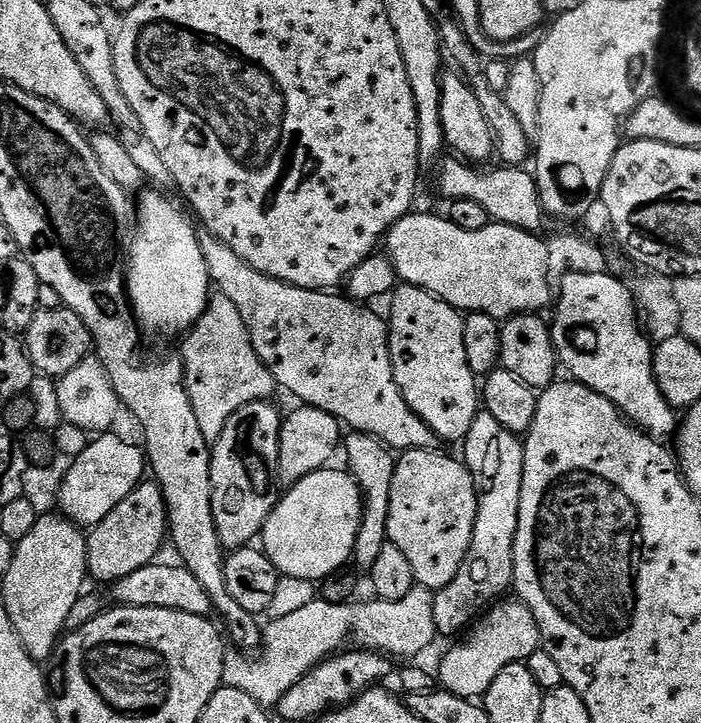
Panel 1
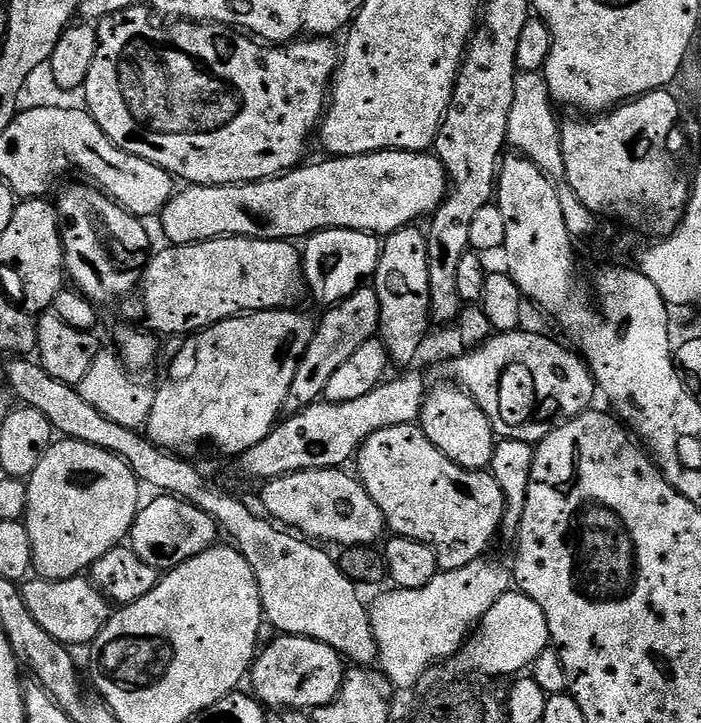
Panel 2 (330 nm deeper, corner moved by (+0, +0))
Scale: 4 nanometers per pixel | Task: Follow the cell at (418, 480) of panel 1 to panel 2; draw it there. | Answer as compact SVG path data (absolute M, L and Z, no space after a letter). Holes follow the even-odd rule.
M416 424L370 434L356 453L355 464L360 483L382 510L387 531L430 546L441 572L481 559L501 531L504 495L491 471L458 466Z

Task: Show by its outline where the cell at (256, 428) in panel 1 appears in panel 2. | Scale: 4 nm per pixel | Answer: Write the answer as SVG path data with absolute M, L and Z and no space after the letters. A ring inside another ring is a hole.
M361 286L339 304L329 307L324 317L319 317L313 340L306 347L298 362L297 373L290 385L289 396L285 400L285 413L301 412L311 404L317 403L326 390L326 382L362 346L373 339L380 330L380 303L375 287Z

